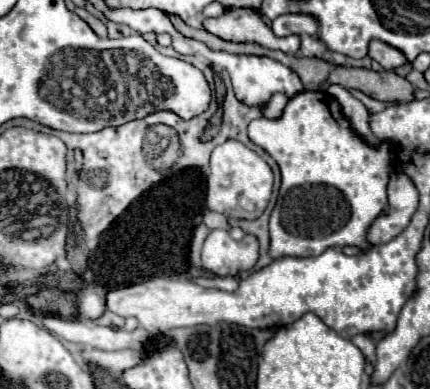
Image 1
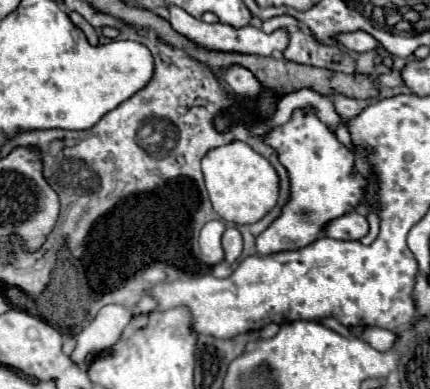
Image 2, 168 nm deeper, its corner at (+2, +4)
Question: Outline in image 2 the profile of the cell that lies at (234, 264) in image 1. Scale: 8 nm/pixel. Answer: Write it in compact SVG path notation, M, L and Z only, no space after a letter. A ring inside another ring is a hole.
M211 220L203 226L201 236L199 236L199 246L201 246L201 260L209 266L217 264L223 260L225 252L221 246L221 234L225 230L225 224L219 220Z

